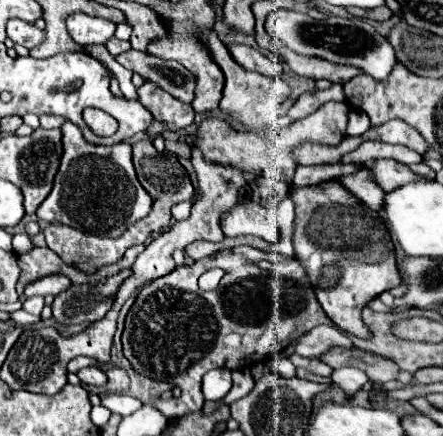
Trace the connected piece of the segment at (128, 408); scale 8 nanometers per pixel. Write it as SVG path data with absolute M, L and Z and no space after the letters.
M106 395L102 397L102 405L108 407L112 413L120 413L120 415L132 415L140 407L144 407L140 399L130 397L130 395Z

